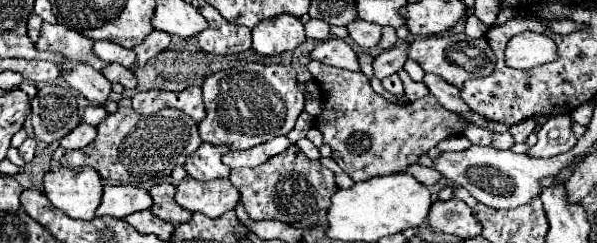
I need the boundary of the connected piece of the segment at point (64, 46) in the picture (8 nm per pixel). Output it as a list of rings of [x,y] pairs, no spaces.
[[[43,23],[37,47],[63,53],[69,61],[67,69],[71,69],[75,63],[89,63],[97,71],[103,71],[105,67],[105,63],[93,55],[93,39],[87,39],[83,33],[79,35],[79,31],[67,29],[65,25]]]

